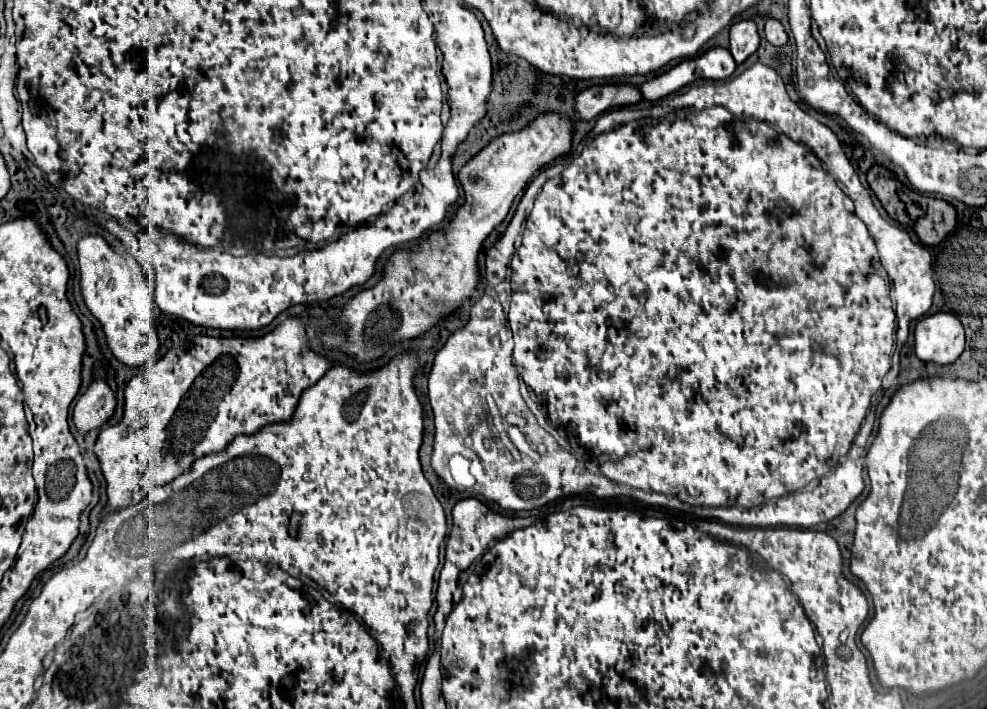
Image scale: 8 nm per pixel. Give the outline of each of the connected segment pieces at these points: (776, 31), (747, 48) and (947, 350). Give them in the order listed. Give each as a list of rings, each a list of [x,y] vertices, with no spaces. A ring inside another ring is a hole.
[[[769,18],[765,24],[765,38],[767,42],[771,42],[773,46],[783,46],[787,44],[787,32],[783,28],[783,24],[775,18]]]
[[[753,20],[735,22],[729,30],[729,50],[737,64],[741,64],[747,56],[751,56],[759,46],[759,32]]]
[[[951,312],[925,316],[915,326],[915,354],[923,362],[951,364],[965,348],[965,332]]]

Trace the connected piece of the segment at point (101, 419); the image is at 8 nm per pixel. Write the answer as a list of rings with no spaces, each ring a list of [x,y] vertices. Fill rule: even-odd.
[[[95,368],[95,382],[77,400],[73,410],[73,420],[79,432],[87,434],[93,428],[101,428],[115,414],[115,394],[105,382],[105,370]]]

